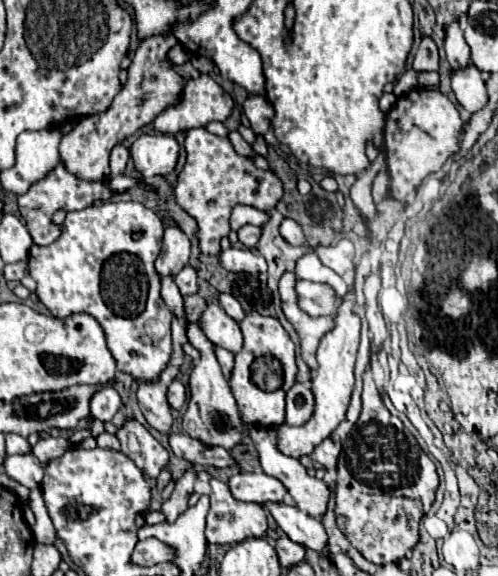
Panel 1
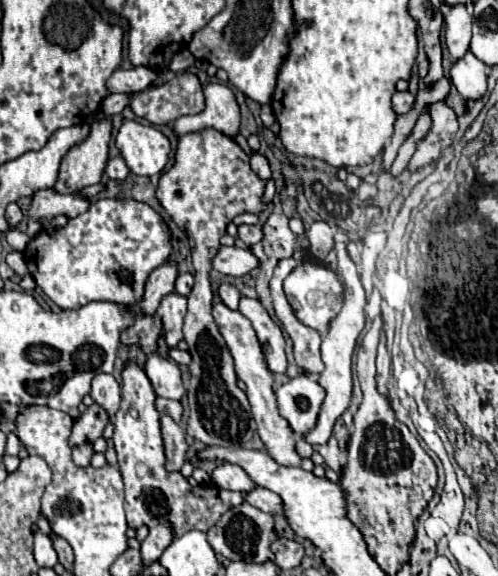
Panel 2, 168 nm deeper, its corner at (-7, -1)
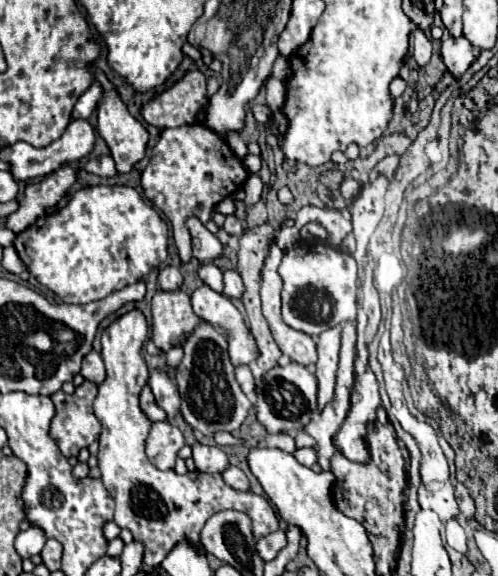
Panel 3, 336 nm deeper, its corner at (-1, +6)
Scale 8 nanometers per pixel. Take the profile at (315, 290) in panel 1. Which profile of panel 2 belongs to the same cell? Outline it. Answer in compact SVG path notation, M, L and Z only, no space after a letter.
M301 263L289 273L283 287L285 287L285 295L287 295L295 315L299 317L299 321L305 323L307 327L313 327L321 335L325 335L329 321L343 307L343 285L339 283L339 277L321 263Z

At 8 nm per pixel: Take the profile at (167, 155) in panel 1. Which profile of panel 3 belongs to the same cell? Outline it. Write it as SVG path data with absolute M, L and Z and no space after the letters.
M95 72L95 80L101 84L103 88L103 96L99 100L99 106L97 106L97 132L99 136L107 142L107 146L111 148L111 156L115 160L115 166L117 166L117 172L119 174L125 174L131 170L131 166L135 162L139 162L143 156L145 156L145 146L147 146L147 130L129 114L127 106L123 104L117 88L113 86L113 82L107 78L105 72Z

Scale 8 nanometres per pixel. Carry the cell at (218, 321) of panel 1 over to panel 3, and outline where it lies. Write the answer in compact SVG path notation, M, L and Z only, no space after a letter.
M199 286L191 294L193 312L213 326L219 326L229 342L229 356L233 366L251 364L257 358L255 340L243 322L239 310L231 304L225 294L211 290L209 286Z

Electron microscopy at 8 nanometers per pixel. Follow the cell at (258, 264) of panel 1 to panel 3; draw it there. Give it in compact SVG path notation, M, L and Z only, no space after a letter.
M189 216L185 220L185 226L191 234L191 244L193 244L193 250L191 254L199 260L199 262L205 262L205 260L215 260L217 256L223 254L223 244L205 228L205 224L195 218L195 216Z

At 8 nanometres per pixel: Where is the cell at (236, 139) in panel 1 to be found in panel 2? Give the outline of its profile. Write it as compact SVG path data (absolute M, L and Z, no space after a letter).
M259 151L251 153L251 169L261 177L261 179L269 179L271 177L271 169L269 169L269 161L265 155L261 155Z

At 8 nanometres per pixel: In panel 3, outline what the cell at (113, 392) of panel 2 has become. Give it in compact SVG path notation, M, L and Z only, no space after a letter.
M91 348L91 352L83 358L81 362L81 374L85 380L91 380L95 384L101 384L103 382L103 376L105 376L105 364L103 364L103 358L97 350Z

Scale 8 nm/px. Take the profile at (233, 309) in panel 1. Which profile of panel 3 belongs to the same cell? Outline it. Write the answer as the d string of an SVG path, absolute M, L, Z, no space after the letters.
M203 264L199 268L199 278L215 292L223 292L223 274L215 264Z

